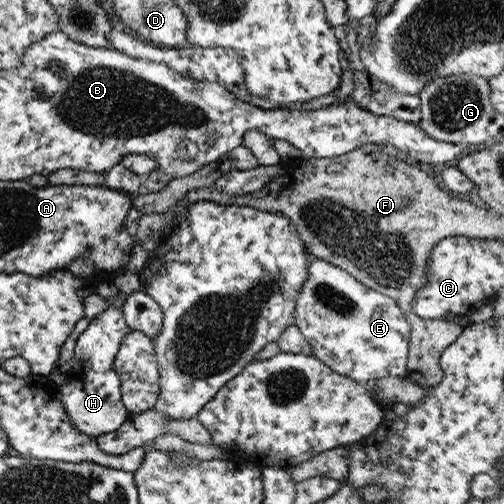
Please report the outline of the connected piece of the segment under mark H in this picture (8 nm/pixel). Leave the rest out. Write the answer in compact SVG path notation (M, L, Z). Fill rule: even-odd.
M111 307L90 319L88 328L78 337L68 381L59 387L59 399L64 404L72 426L78 432L98 437L114 432L126 422L130 412L121 399L121 381L114 369L114 358L122 339L131 331L126 324L122 307Z

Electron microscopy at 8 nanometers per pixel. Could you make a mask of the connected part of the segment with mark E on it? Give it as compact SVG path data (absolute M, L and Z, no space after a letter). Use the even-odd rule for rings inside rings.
M309 256L307 276L298 291L294 314L295 325L308 341L312 355L318 357L333 372L356 382L369 383L388 376L405 376L410 340L410 323L394 300L368 288L348 272L330 262Z

